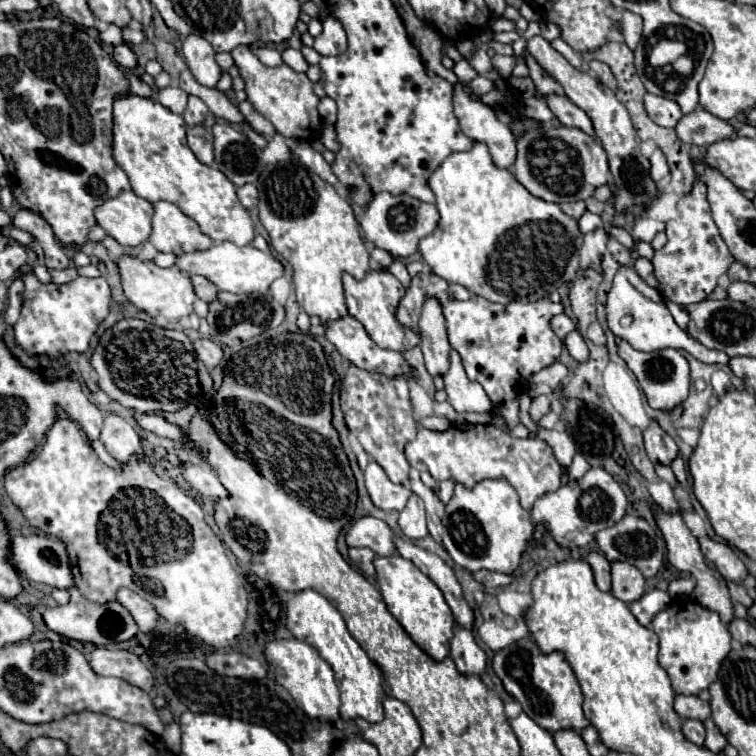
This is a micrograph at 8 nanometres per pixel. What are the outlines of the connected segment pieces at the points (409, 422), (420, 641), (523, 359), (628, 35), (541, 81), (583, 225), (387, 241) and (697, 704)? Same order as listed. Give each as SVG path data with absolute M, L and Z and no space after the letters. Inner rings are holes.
M348 366L344 370L342 380L340 380L340 406L342 406L348 430L358 438L358 442L372 456L372 460L376 460L384 468L384 472L388 474L388 478L394 484L406 482L408 480L408 472L410 472L410 464L408 464L408 460L404 456L404 446L410 440L414 440L416 434L418 434L418 422L414 420L414 410L412 410L410 394L408 394L408 378L406 376L388 378L384 374L360 370L356 366Z
M392 554L388 558L374 558L376 580L380 584L382 598L390 610L390 614L402 624L402 628L410 634L410 638L434 660L444 660L450 654L448 642L452 638L454 616L450 606L446 604L440 588L422 574L412 562L402 558L400 554Z
M416 274L398 304L398 320L410 330L420 332L418 318L428 298L436 298L442 304L450 344L460 354L468 378L484 388L492 402L492 414L502 416L512 430L516 424L520 424L518 396L524 392L524 382L560 358L564 344L560 338L556 338L556 334L552 334L550 320L564 312L564 304L540 298L528 304L510 302L504 306L488 302L480 296L472 296L470 300L462 302L448 294L448 282L444 278L436 274Z
M624 12L620 20L620 32L624 34L624 40L630 50L634 50L642 38L642 18L632 12Z
M526 54L526 64L530 68L530 78L536 84L538 94L564 94L564 90L560 90L560 84L556 82L556 78L548 78L548 74L544 74L544 70L540 70L540 64L536 62L536 58Z
M586 210L584 216L578 220L578 224L580 224L580 232L586 234L586 232L592 232L596 228L602 228L602 218L598 214L592 214L590 210Z
M380 192L372 198L368 208L364 210L360 218L360 226L364 230L364 238L370 244L388 250L394 258L408 258L418 250L418 242L434 232L438 220L440 214L434 204L420 202L418 198L412 198L408 194L394 196L388 192Z
M676 694L676 698L674 698L674 710L680 714L680 718L706 720L710 716L710 704L704 702L704 700L700 700L698 696Z

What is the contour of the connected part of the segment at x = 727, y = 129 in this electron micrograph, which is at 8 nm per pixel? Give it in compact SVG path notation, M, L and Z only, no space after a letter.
M698 108L692 114L682 116L682 120L676 126L676 134L684 144L710 146L712 142L730 138L734 134L734 126Z

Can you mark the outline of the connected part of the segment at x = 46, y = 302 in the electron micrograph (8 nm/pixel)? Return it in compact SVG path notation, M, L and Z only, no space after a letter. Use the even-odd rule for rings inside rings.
M32 270L20 274L24 282L24 304L20 320L14 324L16 344L30 356L60 360L64 354L84 354L90 348L100 322L110 310L110 286L104 278L76 278L68 284L42 284Z

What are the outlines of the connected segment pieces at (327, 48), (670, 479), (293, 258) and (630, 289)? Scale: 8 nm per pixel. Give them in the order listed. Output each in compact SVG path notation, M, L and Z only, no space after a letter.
M328 14L322 20L322 34L314 40L314 50L320 52L322 56L336 56L342 54L348 48L348 38L346 38L346 30L340 26L340 22L336 22L336 18L332 18L332 14Z
M656 462L656 474L658 474L662 480L666 480L670 486L674 486L674 484L676 484L676 476L674 476L674 472L672 472L670 464Z
M298 158L268 164L258 182L258 216L268 230L272 248L292 266L298 304L308 316L336 320L346 312L342 272L362 280L368 272L370 254L356 228L350 202L334 186L310 172Z
M620 268L618 274L614 276L612 290L608 292L608 302L606 302L606 318L608 318L608 328L614 332L614 336L624 338L632 344L632 348L642 350L642 352L654 352L654 350L664 350L664 348L684 348L688 354L698 358L700 362L706 364L728 364L728 356L720 350L704 350L700 342L692 342L690 336L686 336L684 330L678 328L674 322L662 294L648 286L632 268Z

